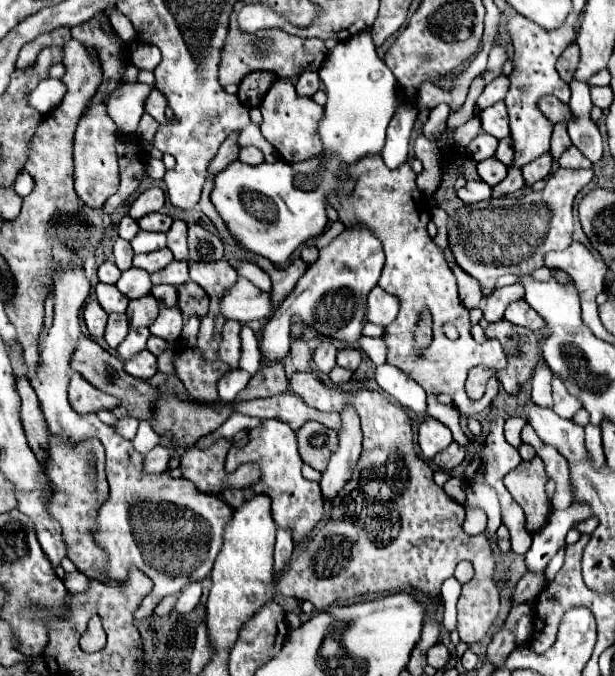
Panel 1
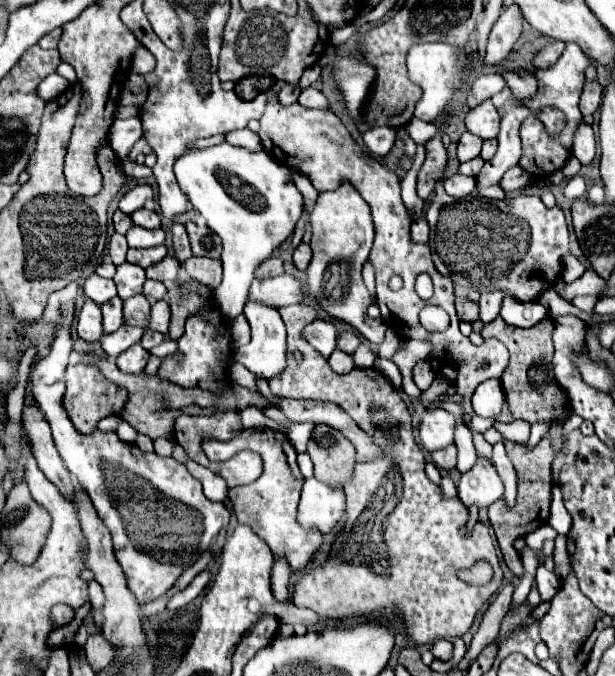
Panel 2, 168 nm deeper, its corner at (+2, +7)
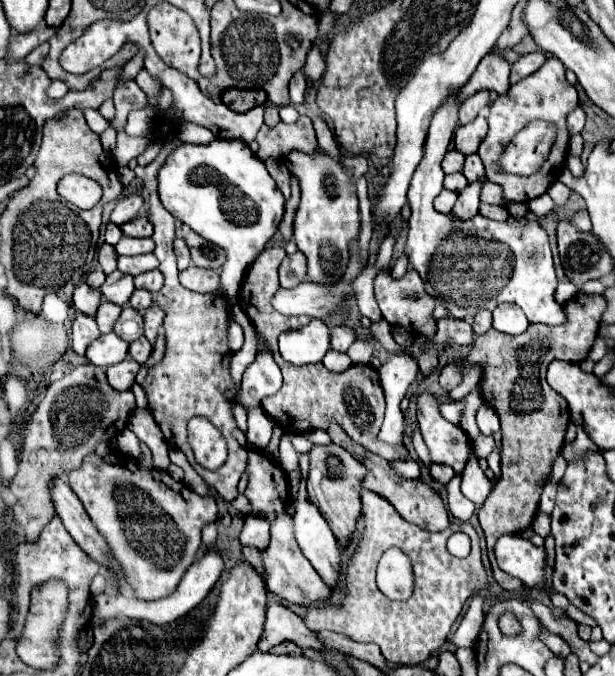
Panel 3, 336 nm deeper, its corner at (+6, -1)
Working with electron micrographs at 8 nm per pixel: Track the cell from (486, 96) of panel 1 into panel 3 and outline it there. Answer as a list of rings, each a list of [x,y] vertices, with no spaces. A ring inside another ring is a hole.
[[[481,90],[481,92],[469,96],[469,98],[461,104],[461,108],[459,108],[459,124],[463,126],[463,124],[475,120],[477,114],[479,114],[479,110],[481,110],[483,106],[487,106],[487,104],[489,104],[489,92],[487,92],[487,90]]]

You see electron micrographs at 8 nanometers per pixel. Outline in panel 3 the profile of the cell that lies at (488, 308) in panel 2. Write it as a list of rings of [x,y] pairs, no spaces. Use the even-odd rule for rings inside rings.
[[[479,310],[473,316],[473,332],[475,334],[485,334],[491,328],[491,312],[489,310]]]

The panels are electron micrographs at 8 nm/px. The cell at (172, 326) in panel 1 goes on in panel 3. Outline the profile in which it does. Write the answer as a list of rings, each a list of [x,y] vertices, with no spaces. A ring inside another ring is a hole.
[[[153,304],[153,306],[149,306],[145,310],[145,314],[143,314],[143,320],[145,320],[145,338],[149,342],[153,342],[157,338],[159,326],[163,324],[163,318],[165,318],[165,312],[157,304]]]

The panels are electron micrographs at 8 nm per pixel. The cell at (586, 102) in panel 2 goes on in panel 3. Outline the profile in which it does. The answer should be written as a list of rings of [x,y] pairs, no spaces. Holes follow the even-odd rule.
[[[579,106],[577,110],[573,110],[573,112],[567,116],[567,132],[569,132],[569,136],[581,134],[583,126],[585,126],[585,112],[583,112],[583,108]]]

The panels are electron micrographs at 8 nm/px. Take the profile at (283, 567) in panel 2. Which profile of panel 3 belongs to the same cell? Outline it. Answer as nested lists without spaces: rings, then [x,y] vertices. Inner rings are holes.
[[[273,602],[267,608],[267,622],[265,622],[263,638],[259,640],[259,652],[269,652],[273,646],[277,646],[285,640],[295,642],[303,650],[313,648],[319,652],[325,648],[323,642],[319,640],[319,634],[309,630],[297,614],[293,614],[285,606]]]

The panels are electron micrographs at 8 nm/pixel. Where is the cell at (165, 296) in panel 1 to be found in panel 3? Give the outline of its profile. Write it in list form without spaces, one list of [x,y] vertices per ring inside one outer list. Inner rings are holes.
[[[135,290],[133,294],[131,294],[131,298],[129,298],[129,302],[127,302],[131,308],[135,308],[137,312],[145,312],[151,304],[153,304],[153,300],[151,300],[151,294],[147,292],[147,290]]]

